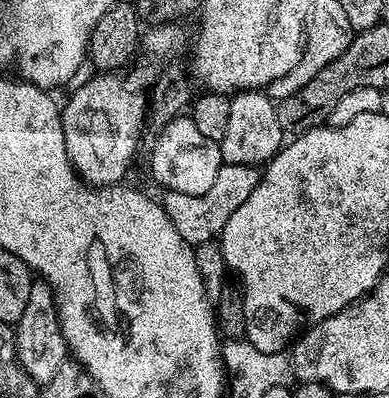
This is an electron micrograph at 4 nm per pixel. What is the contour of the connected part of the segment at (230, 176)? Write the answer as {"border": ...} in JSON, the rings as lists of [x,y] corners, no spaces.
{"border":[[[223,165],[214,176],[214,185],[202,196],[186,196],[182,192],[167,191],[162,198],[162,205],[170,224],[178,228],[178,236],[186,240],[193,248],[203,242],[219,239],[221,232],[226,228],[226,220],[238,212],[238,207],[250,197],[250,192],[260,183],[261,171],[254,166]]]}

